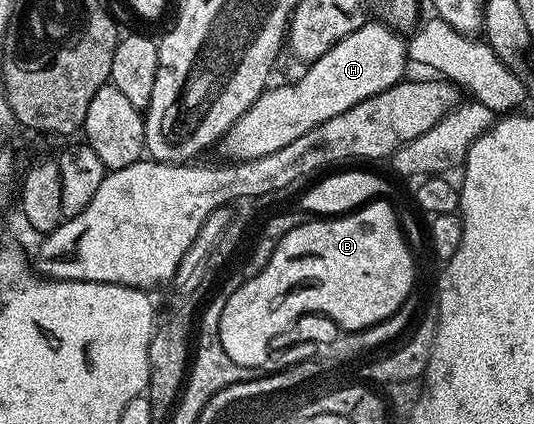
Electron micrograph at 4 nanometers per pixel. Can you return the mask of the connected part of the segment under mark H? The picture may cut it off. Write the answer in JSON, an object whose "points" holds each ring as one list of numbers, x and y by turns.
{"points":[[385,23,361,25,354,33,335,43,318,61,312,62,294,85,274,84,266,88,253,106,230,127,228,140,233,140,238,158,271,155,271,151,295,143,299,135,311,131,319,123,343,115,343,111,355,107,360,101,396,85,406,76,405,63,406,42,393,29]]}

